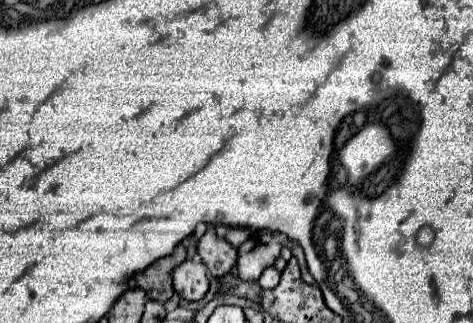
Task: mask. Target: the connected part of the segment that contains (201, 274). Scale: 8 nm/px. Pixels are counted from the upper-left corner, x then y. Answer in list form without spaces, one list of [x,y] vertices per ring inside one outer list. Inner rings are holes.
[[[184,261],[172,277],[176,293],[186,301],[200,301],[208,293],[208,271],[198,261]]]

